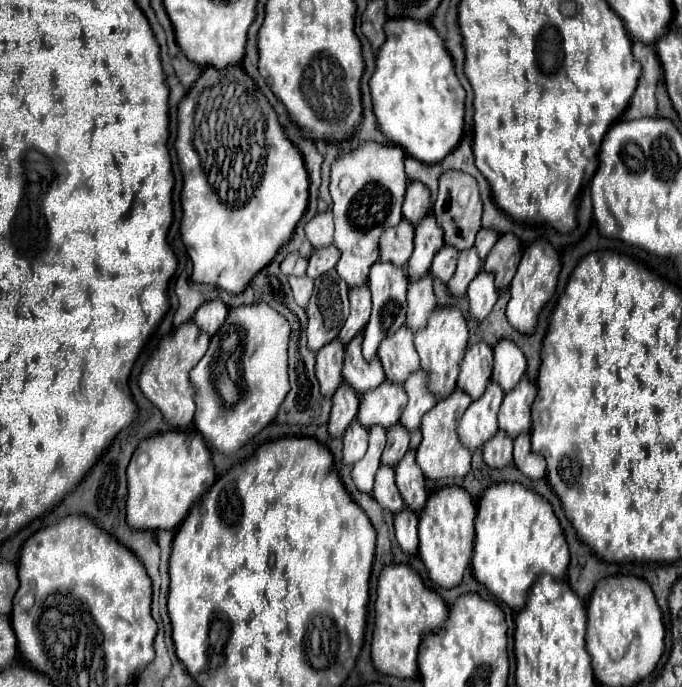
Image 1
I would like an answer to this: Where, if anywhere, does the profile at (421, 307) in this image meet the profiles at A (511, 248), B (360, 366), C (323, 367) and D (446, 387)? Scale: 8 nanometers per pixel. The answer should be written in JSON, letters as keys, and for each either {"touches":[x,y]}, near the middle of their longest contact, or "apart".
{"A":"apart","B":"apart","C":"apart","D":{"touches":[427,320]}}

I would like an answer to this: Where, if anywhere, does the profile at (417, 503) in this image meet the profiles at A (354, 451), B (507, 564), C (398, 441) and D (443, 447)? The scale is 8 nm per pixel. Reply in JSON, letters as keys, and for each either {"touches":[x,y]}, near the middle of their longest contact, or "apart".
{"A":"apart","B":"apart","C":{"touches":[401,458]},"D":{"touches":[419,466]}}

